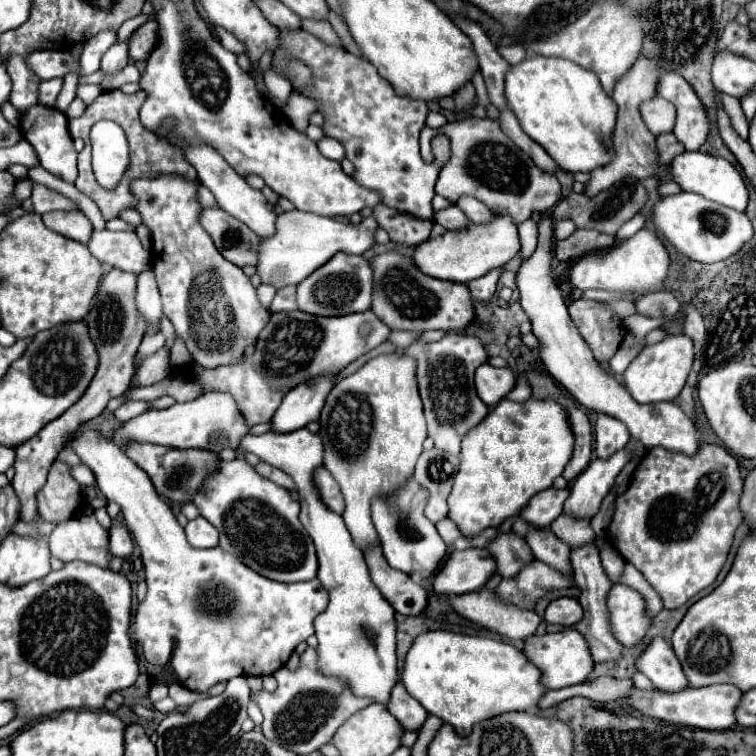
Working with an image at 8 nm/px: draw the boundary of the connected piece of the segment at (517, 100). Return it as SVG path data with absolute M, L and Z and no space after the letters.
M527 57L507 73L505 95L509 109L517 115L525 133L549 151L563 171L593 171L613 159L611 137L617 105L589 69L561 57Z

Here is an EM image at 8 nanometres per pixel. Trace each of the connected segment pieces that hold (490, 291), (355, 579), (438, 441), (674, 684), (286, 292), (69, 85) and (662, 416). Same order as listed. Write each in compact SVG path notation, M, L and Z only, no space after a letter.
M493 269L487 275L469 281L467 287L469 287L473 299L479 301L479 303L489 303L491 297L495 295L495 291L497 291L497 279L499 279L499 271Z
M303 429L291 433L263 433L245 435L241 447L255 453L261 461L285 471L293 481L299 495L299 521L315 543L319 571L317 579L329 591L329 607L315 619L315 635L319 639L319 669L325 675L341 677L349 683L353 693L373 697L377 703L387 703L393 685L397 683L397 659L395 659L395 609L385 601L379 589L375 589L361 549L353 543L353 537L341 515L331 511L315 485L315 469L323 467L325 447L319 435Z
M447 333L437 343L411 343L405 353L417 359L417 381L425 407L429 437L437 449L459 455L461 439L489 413L489 407L479 399L473 383L475 369L487 361L483 343L477 337Z
M655 637L645 653L635 663L637 671L645 673L659 691L677 693L689 687L689 681L681 669L681 663L669 643Z
M287 285L277 291L277 295L271 303L271 311L293 311L293 309L297 309L295 285Z
M68 73L63 80L63 89L61 89L59 97L57 97L57 105L55 107L65 113L69 109L69 103L75 97L75 91L77 91L78 87L78 76L74 73Z
M545 217L539 223L539 245L535 253L523 261L519 273L517 273L517 287L521 293L521 307L525 309L527 317L533 325L533 335L539 339L539 355L549 371L551 377L555 377L571 395L585 405L587 409L593 409L597 413L607 413L611 417L621 419L631 437L641 441L647 449L651 447L665 447L669 451L695 455L699 451L699 437L695 423L679 409L675 403L637 403L625 385L621 385L611 373L607 373L593 357L589 345L579 335L575 323L571 321L567 313L567 305L561 297L559 287L555 285L551 277L551 249L553 249L553 227L551 219Z

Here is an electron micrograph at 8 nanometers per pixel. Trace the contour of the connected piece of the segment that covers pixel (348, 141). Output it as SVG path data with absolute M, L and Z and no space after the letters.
M307 31L283 33L281 37L283 37L281 49L285 49L285 57L301 59L303 63L307 63L313 69L313 89L307 95L321 103L319 111L325 113L325 123L323 123L325 135L329 135L345 145L347 159L355 165L353 179L357 179L363 187L377 189L383 195L385 205L389 205L401 213L413 215L417 219L435 221L435 211L431 207L431 201L435 195L435 181L437 181L439 169L437 169L437 165L427 165L419 155L419 131L423 129L427 113L429 113L427 103L399 97L393 91L393 87L377 73L377 69L373 69L373 65L369 65L369 61L363 61L345 49L329 47Z

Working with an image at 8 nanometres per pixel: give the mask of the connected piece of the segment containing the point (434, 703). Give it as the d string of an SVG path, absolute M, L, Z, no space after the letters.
M431 631L415 639L413 647L407 653L401 681L405 689L431 715L437 715L445 723L453 725L459 735L469 735L473 725L479 721L485 721L487 717L495 717L511 711L537 711L537 703L547 691L547 687L541 683L541 671L531 661L527 661L523 651L503 641L459 635L449 631Z

